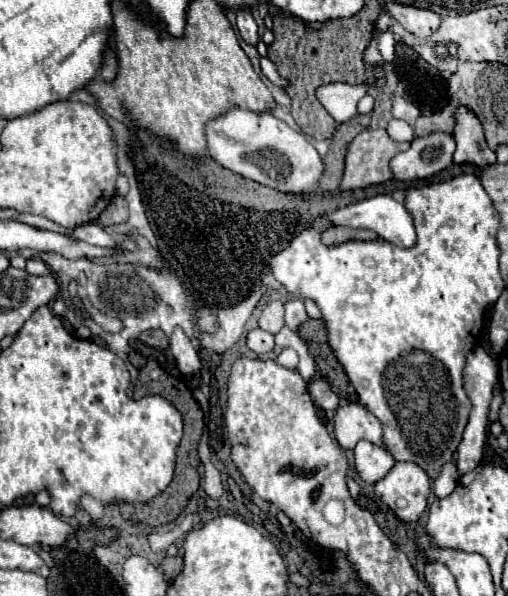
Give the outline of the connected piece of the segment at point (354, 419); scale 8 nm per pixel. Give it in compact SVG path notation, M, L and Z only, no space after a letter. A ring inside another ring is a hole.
M359 403L341 405L335 411L333 431L335 431L335 439L345 451L353 449L361 439L367 439L379 447L385 447L379 419L375 419L375 415L369 413L365 407L361 407Z

